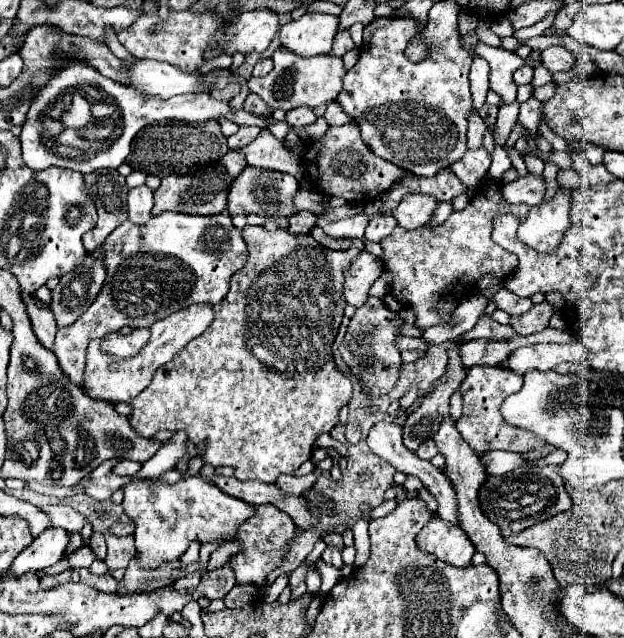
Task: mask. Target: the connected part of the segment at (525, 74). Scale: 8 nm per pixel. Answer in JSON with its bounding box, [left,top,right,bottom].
[514,65,534,85]

